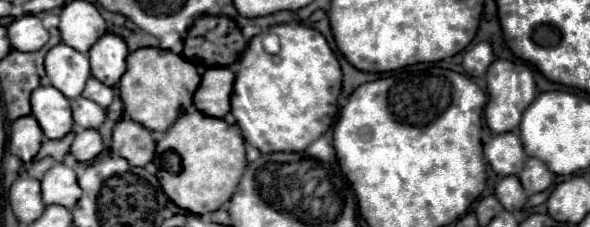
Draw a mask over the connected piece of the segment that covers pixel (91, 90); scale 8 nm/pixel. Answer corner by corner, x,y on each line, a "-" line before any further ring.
91,77
91,79
87,81
87,85
85,85
85,89
83,89
81,95
83,95
83,97
89,97
91,101
95,101
95,103
101,105
101,107
109,107
111,101
113,101
113,89
107,87
107,85
103,85
103,83
97,81
95,77

